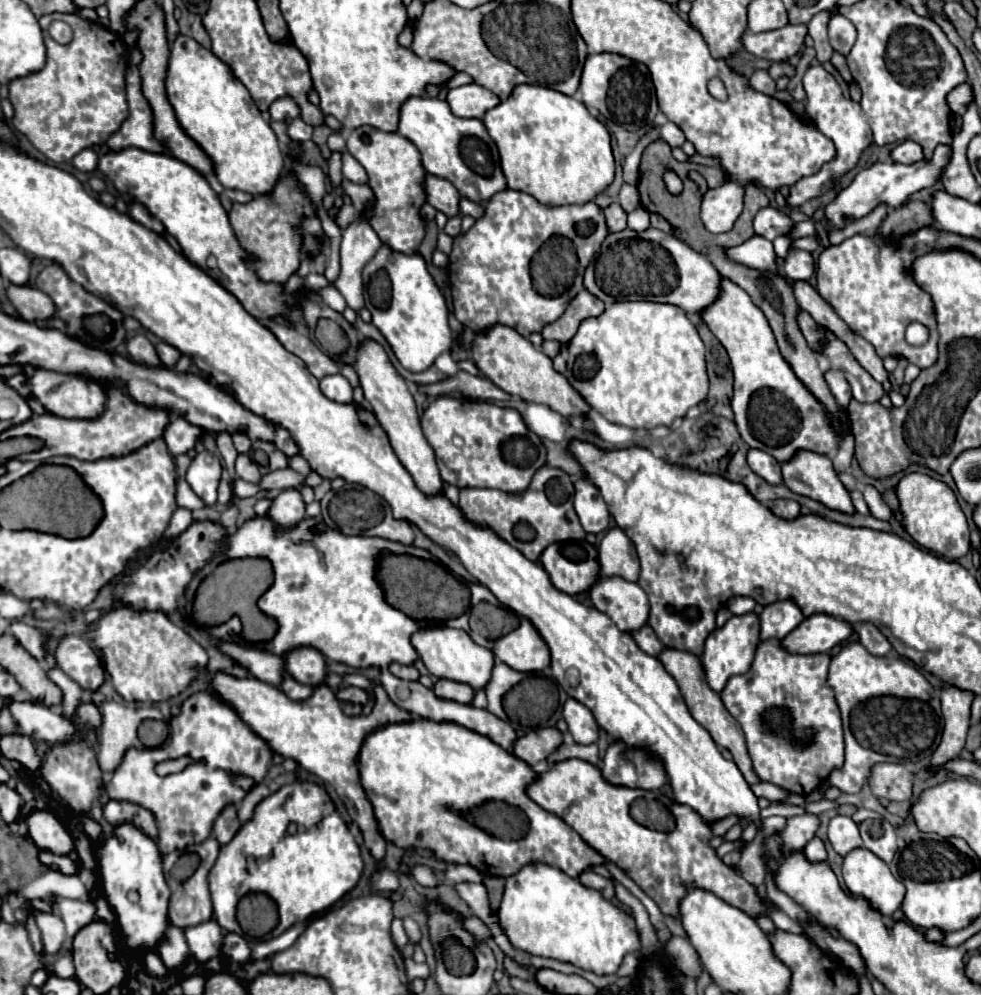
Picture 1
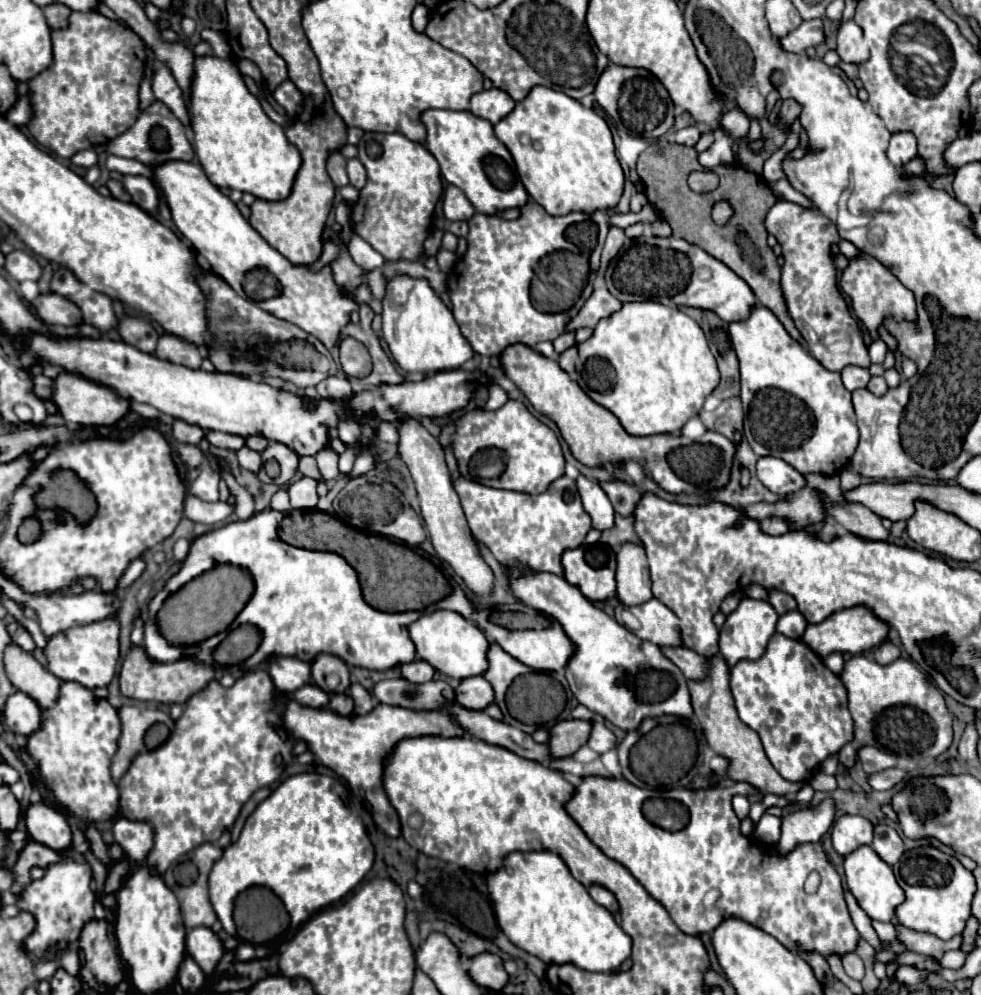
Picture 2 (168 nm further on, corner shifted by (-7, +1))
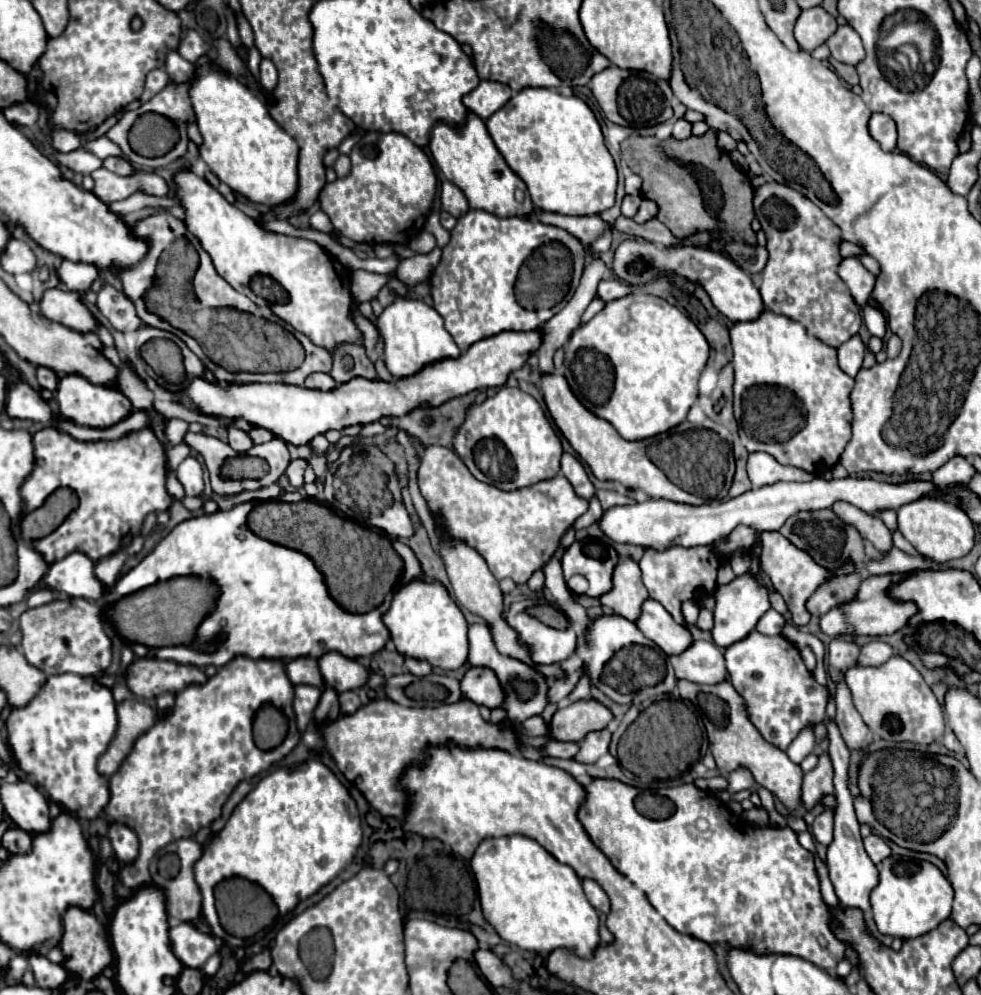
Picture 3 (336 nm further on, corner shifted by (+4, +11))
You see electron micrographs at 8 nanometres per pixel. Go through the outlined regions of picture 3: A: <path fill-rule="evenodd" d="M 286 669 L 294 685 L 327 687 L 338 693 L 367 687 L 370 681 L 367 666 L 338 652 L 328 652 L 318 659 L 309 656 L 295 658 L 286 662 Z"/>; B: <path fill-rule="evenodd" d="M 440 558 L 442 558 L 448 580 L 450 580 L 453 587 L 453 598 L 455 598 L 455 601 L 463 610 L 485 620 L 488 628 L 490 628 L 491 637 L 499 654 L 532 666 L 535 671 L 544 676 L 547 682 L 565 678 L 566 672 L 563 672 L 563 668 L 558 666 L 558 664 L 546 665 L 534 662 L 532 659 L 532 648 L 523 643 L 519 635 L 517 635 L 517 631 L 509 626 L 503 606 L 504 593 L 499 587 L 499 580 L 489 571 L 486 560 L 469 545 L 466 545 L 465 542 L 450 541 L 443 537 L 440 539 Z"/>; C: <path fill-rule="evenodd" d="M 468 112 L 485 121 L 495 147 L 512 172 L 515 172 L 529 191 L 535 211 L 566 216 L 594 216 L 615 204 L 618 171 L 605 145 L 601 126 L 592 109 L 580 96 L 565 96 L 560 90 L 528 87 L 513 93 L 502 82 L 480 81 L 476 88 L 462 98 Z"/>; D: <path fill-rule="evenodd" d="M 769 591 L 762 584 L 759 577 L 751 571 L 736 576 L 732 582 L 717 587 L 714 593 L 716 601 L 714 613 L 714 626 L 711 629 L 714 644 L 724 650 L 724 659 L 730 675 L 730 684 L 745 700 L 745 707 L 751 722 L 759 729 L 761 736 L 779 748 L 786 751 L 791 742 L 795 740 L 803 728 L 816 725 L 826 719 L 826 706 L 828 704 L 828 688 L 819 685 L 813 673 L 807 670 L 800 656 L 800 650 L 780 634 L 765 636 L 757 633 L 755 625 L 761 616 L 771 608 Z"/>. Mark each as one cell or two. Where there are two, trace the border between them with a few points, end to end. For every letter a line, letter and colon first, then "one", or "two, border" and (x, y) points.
A: two, border (318, 659), (318, 670), (325, 686)
B: one
C: two, border (514, 93), (500, 107), (485, 121)
D: two, border (754, 629), (731, 643), (724, 650)

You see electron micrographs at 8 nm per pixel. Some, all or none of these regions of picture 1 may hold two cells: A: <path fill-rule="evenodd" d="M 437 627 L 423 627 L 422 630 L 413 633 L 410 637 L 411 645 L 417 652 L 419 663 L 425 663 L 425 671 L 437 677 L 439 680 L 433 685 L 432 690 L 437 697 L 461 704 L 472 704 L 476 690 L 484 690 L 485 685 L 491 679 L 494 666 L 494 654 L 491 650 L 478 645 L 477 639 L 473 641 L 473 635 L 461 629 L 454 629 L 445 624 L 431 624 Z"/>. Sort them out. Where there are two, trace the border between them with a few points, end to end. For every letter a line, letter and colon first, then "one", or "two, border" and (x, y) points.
A: two, border (439, 679), (450, 678), (458, 682), (467, 682), (475, 690)

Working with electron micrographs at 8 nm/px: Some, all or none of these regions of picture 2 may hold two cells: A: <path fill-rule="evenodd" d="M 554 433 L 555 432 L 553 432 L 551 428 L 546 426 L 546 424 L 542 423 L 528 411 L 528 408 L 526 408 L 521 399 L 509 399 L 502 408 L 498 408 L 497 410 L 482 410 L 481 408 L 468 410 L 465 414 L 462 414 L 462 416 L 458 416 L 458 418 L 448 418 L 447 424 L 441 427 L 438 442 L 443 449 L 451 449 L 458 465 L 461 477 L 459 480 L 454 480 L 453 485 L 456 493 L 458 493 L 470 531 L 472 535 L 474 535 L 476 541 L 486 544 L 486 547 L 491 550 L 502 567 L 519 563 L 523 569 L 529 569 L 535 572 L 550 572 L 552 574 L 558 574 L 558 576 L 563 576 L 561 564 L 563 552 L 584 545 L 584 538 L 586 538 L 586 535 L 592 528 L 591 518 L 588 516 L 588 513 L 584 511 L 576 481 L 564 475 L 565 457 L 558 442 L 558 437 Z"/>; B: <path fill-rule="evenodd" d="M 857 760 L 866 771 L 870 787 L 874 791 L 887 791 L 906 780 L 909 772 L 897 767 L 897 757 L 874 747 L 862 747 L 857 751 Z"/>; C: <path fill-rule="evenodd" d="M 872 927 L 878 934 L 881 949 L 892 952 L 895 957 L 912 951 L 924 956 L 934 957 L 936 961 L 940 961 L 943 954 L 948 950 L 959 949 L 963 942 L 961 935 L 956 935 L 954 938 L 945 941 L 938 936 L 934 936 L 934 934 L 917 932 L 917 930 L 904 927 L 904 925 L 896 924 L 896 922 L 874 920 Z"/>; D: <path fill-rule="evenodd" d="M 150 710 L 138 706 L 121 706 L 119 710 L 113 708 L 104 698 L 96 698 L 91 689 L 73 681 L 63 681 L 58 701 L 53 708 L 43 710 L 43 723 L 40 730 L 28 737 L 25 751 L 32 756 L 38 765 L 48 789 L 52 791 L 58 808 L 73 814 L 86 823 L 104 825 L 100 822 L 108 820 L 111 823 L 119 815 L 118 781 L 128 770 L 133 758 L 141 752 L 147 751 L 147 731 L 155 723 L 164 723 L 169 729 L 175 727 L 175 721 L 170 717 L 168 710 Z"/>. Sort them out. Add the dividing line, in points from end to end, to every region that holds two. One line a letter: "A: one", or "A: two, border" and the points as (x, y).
A: two, border (563, 475), (556, 477), (546, 489), (535, 494), (491, 487), (461, 477)
B: two, border (896, 767), (886, 768), (867, 775)
C: two, border (897, 924), (897, 936), (909, 950)
D: two, border (117, 711), (120, 732), (116, 742), (116, 749), (109, 765), (111, 776), (117, 782)

